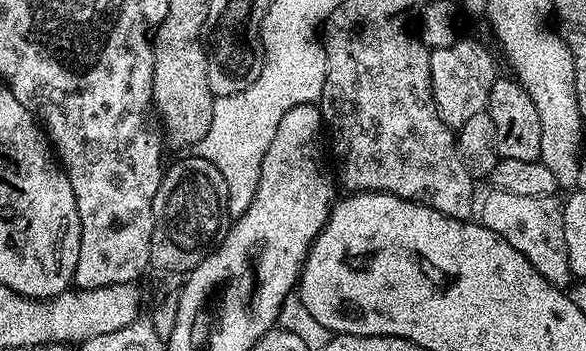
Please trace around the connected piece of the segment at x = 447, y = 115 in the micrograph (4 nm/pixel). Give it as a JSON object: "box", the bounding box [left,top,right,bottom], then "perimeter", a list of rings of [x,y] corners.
{"box":[431,37,496,129],"perimeter":[[[460,37],[453,45],[445,45],[445,49],[431,51],[431,88],[435,104],[443,123],[452,129],[465,125],[476,113],[486,111],[489,89],[493,89],[496,78],[495,59],[490,49],[475,39]]]}

